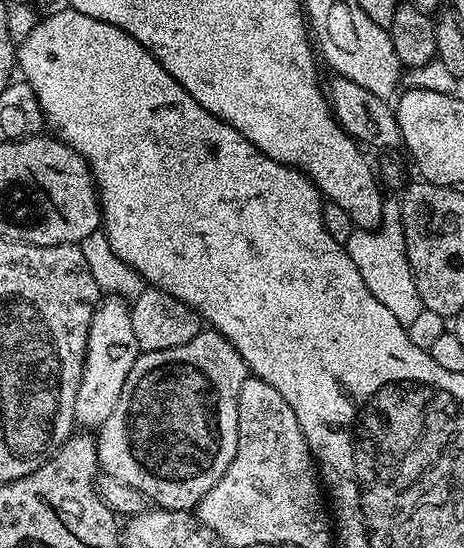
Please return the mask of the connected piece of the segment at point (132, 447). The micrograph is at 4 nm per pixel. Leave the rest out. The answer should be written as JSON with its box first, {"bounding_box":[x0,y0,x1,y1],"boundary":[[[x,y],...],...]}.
{"bounding_box":[96,328,247,511],"boundary":[[[203,328],[180,348],[139,353],[128,380],[124,380],[124,392],[120,392],[116,409],[96,434],[101,473],[116,476],[116,480],[136,488],[155,507],[193,511],[236,456],[238,397],[247,376],[246,361],[240,352],[223,334],[209,328]]]}

